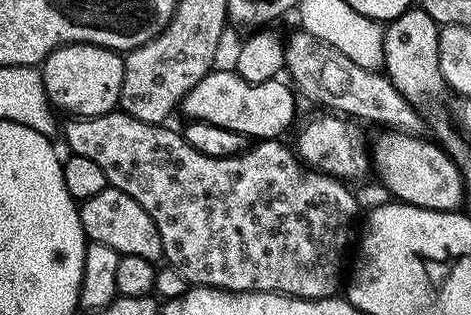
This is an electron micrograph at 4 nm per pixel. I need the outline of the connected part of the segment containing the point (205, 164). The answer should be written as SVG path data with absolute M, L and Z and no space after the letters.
M113 111L101 117L77 117L68 119L62 125L62 137L68 144L69 154L77 153L82 159L91 159L98 163L98 168L106 175L109 186L134 199L150 219L154 219L154 227L158 227L158 235L162 239L163 260L169 261L192 287L206 289L222 289L226 293L283 293L290 297L301 297L308 293L308 269L316 265L316 269L324 269L324 273L342 273L344 256L348 253L348 240L352 237L352 224L356 221L356 212L360 205L351 193L349 186L339 177L331 177L328 173L321 173L304 164L291 148L288 149L280 139L260 139L253 147L245 148L242 153L235 153L233 157L211 157L202 155L202 151L194 151L190 143L186 143L183 132L167 129L167 124L152 125L150 122L140 122L123 111Z

